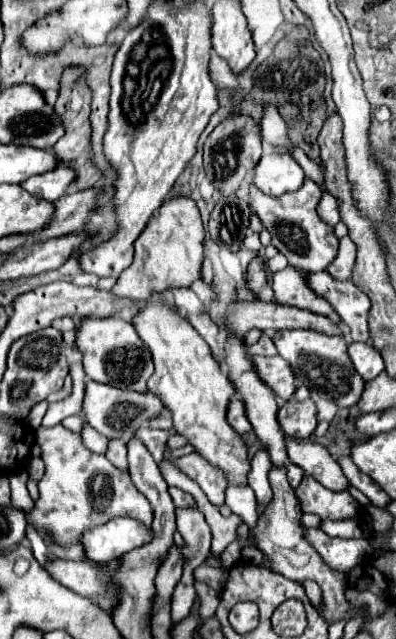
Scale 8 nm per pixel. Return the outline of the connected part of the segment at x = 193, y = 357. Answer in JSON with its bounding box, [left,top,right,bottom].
[133,292,247,484]

